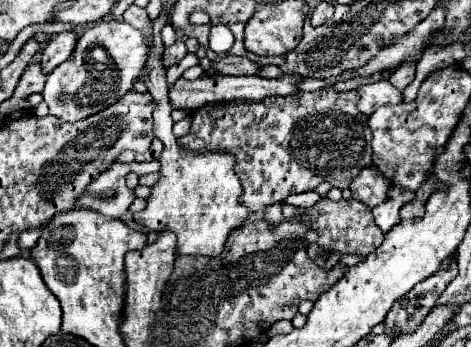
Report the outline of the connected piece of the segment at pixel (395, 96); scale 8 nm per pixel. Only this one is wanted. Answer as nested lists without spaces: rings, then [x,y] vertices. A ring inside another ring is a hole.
[[[381,80],[381,82],[375,82],[375,84],[365,84],[365,86],[357,88],[357,94],[359,94],[357,108],[365,116],[371,116],[379,106],[401,102],[401,92],[395,90],[389,84],[389,80]]]

